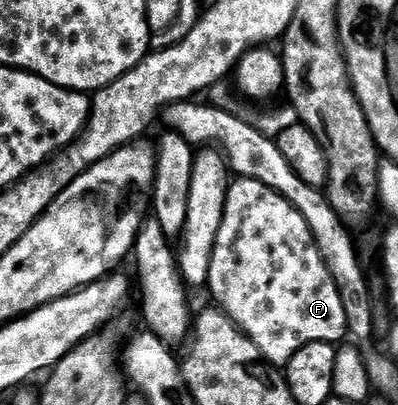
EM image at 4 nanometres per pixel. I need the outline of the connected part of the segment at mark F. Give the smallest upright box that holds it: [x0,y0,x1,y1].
[206,176,348,368]

